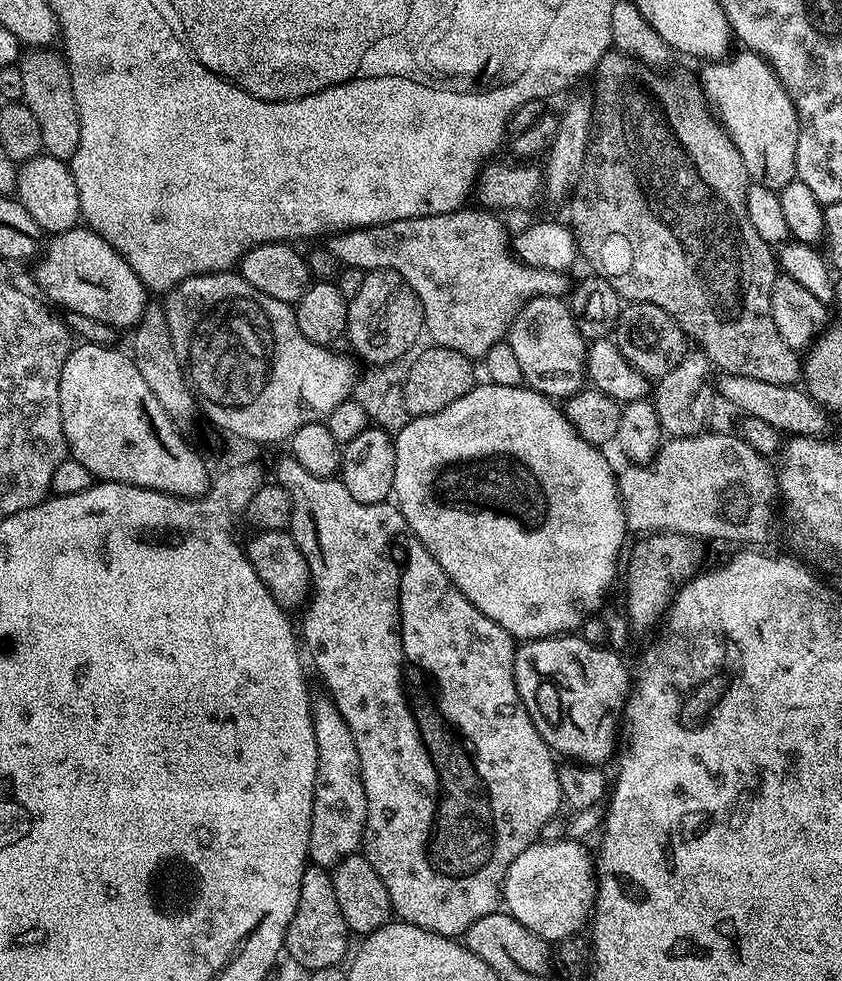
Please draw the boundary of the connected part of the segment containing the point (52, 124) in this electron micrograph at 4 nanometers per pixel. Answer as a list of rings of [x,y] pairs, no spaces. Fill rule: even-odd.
[[[32,50],[19,61],[24,94],[22,103],[32,111],[34,118],[38,118],[38,126],[42,129],[44,152],[68,162],[78,150],[80,138],[78,106],[74,102],[72,72],[68,69],[68,61],[59,51],[58,53],[52,51],[56,50]]]

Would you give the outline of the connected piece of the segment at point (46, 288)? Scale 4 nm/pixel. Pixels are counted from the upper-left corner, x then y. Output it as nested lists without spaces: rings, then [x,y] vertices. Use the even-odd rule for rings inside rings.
[[[77,226],[53,235],[51,240],[36,268],[36,280],[53,305],[61,304],[68,312],[94,318],[113,329],[128,330],[140,321],[146,307],[144,284],[106,238],[87,226]]]

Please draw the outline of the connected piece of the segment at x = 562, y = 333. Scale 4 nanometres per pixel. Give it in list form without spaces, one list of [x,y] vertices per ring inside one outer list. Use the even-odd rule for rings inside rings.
[[[539,296],[526,304],[508,329],[506,343],[522,366],[524,384],[535,392],[549,398],[567,398],[585,387],[586,341],[574,322],[571,307],[561,297]]]

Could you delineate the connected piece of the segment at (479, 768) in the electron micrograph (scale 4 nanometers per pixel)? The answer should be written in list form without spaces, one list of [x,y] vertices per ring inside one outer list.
[[[290,454],[276,464],[275,483],[292,495],[292,523],[290,531],[298,550],[306,558],[310,599],[304,612],[302,644],[312,655],[312,664],[324,683],[327,695],[342,714],[350,734],[354,734],[354,746],[358,746],[358,758],[362,762],[362,782],[366,790],[366,826],[362,854],[374,866],[382,886],[390,894],[393,913],[403,923],[413,924],[427,932],[453,938],[463,937],[468,927],[478,918],[497,911],[502,904],[504,879],[518,854],[540,840],[540,831],[546,822],[557,819],[562,797],[559,788],[558,760],[551,748],[538,734],[514,682],[514,658],[517,641],[494,618],[486,618],[462,590],[450,582],[446,570],[434,562],[434,554],[422,546],[422,542],[410,530],[406,518],[402,518],[395,503],[363,504],[346,490],[343,480],[327,476],[315,476],[310,470],[298,466]]]

